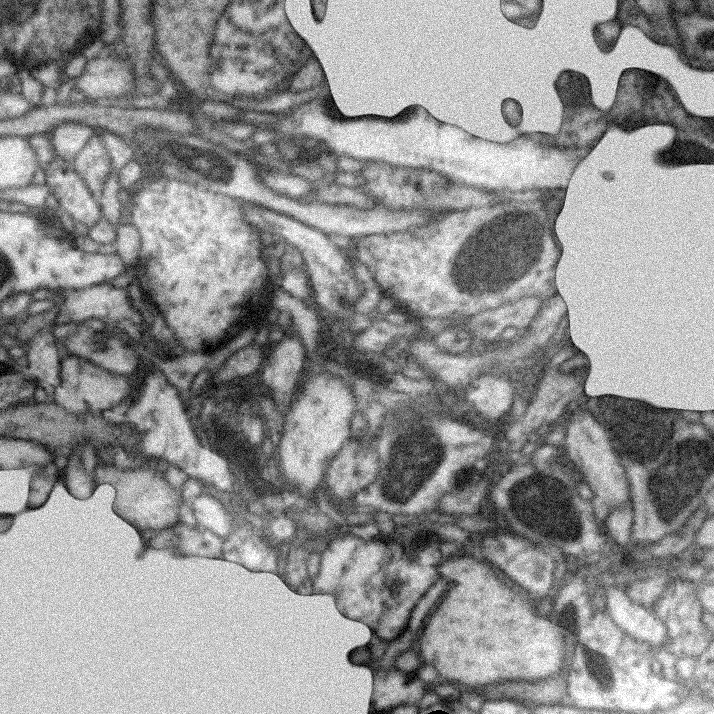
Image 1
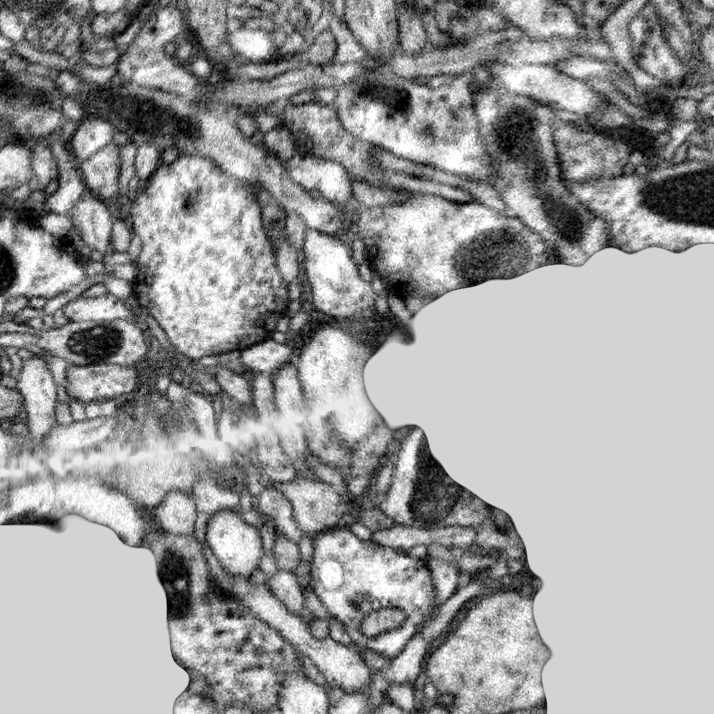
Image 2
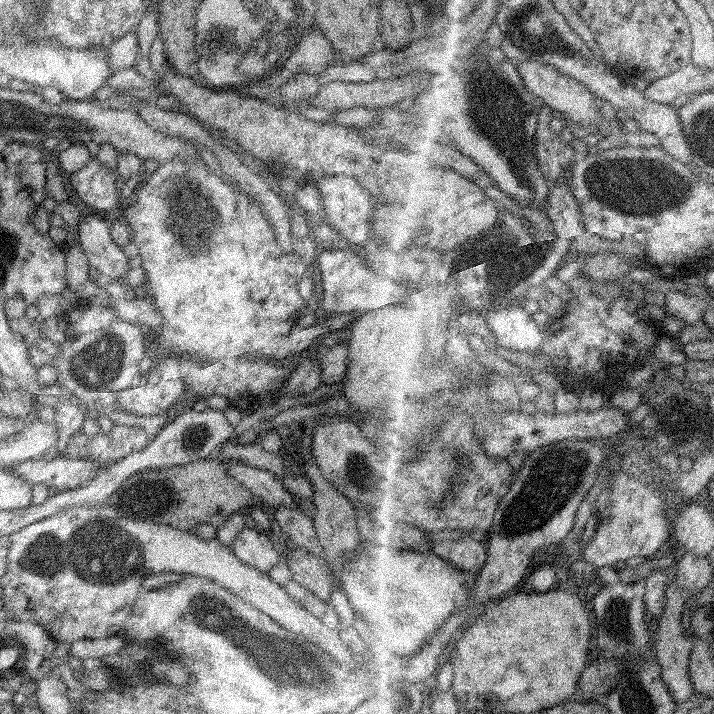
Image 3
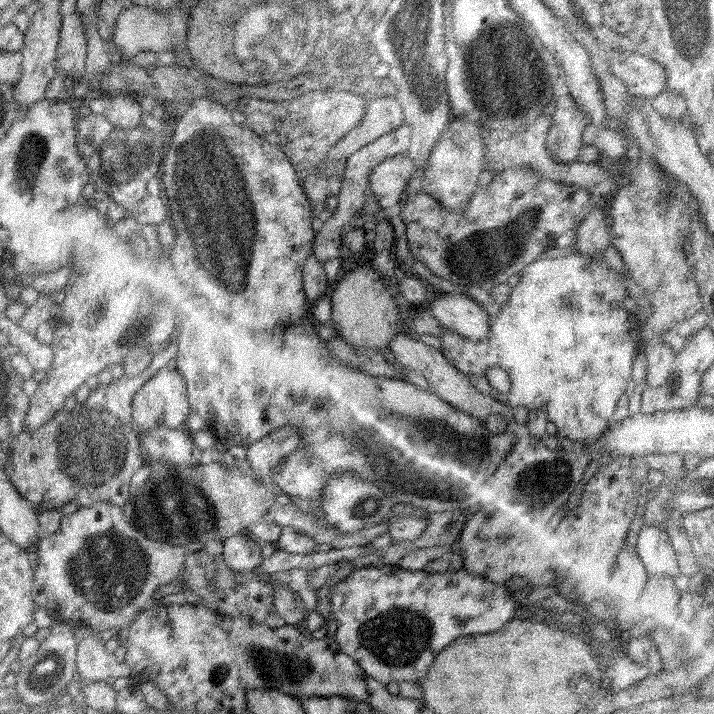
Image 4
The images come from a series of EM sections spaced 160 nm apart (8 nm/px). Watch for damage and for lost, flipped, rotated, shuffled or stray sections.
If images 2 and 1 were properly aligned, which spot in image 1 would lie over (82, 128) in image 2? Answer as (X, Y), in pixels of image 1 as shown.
(63, 126)

